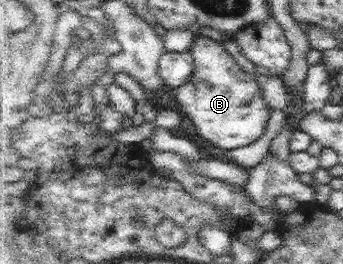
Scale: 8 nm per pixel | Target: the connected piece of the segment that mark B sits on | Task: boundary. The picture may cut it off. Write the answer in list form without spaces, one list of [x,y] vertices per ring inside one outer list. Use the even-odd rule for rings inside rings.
[[[199,35],[192,45],[192,53],[196,58],[196,71],[186,85],[177,89],[177,98],[183,113],[193,122],[198,133],[208,142],[227,151],[237,147],[246,147],[262,140],[267,133],[274,111],[265,99],[258,77],[244,71],[240,63],[228,53],[223,43],[210,37]]]

